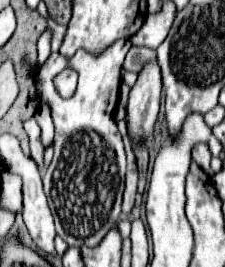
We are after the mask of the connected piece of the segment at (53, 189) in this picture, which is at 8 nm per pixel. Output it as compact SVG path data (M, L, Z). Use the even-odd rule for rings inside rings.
M117 40L101 56L77 50L71 60L51 52L35 74L39 98L51 108L55 122L55 154L43 176L43 186L55 218L55 230L69 246L97 246L121 216L125 150L113 116L121 86L121 64L129 48L131 40ZM67 66L79 74L79 86L69 100L63 100L53 86L53 78Z

